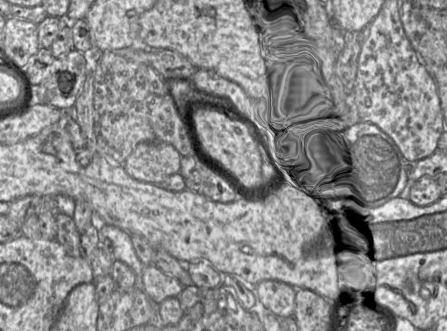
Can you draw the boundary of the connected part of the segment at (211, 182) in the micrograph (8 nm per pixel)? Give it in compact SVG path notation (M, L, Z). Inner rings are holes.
M181 157L179 174L183 179L186 178L185 190L218 203L230 203L237 199L231 186L222 177L198 162L196 157Z

